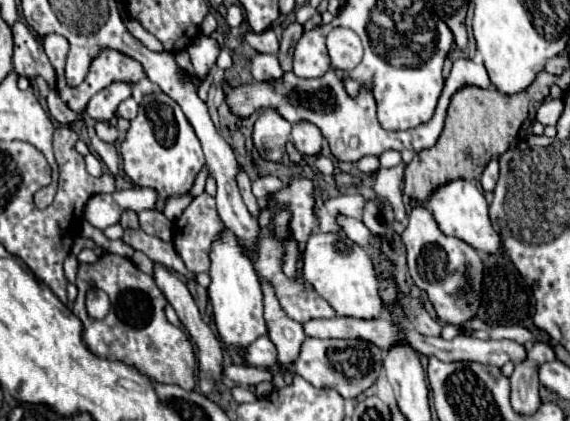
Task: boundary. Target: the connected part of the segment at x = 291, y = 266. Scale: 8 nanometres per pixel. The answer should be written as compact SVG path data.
M286 240L284 272L286 272L290 278L296 278L296 242L292 242L292 240Z

